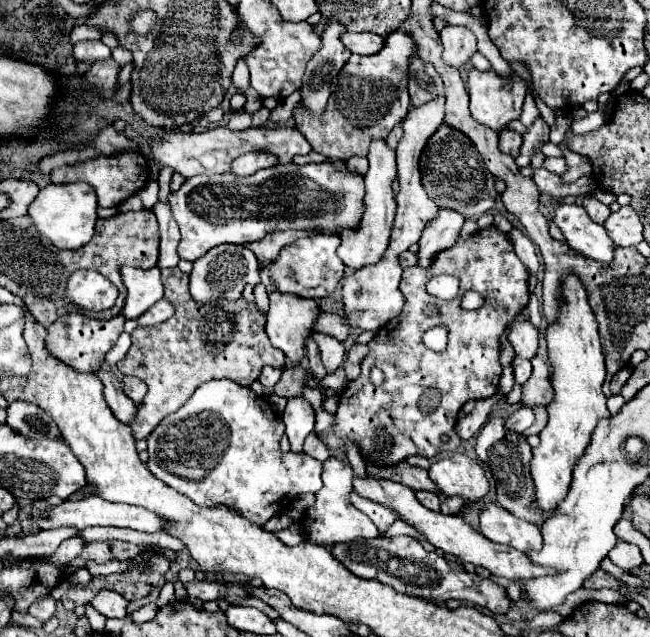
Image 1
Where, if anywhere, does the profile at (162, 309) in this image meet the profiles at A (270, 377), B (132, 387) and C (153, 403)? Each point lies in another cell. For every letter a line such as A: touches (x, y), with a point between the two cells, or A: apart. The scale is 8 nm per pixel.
A: apart
B: apart
C: touches (164, 320)

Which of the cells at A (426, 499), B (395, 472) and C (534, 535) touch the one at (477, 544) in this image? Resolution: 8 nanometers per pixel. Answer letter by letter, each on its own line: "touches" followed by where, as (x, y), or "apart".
A: touches (423, 504)
B: touches (394, 481)
C: touches (501, 543)

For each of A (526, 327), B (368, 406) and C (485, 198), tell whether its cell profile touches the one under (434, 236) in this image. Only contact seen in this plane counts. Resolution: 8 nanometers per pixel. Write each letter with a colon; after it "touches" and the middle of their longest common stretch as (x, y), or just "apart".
A: apart
B: touches (436, 255)
C: touches (454, 210)

